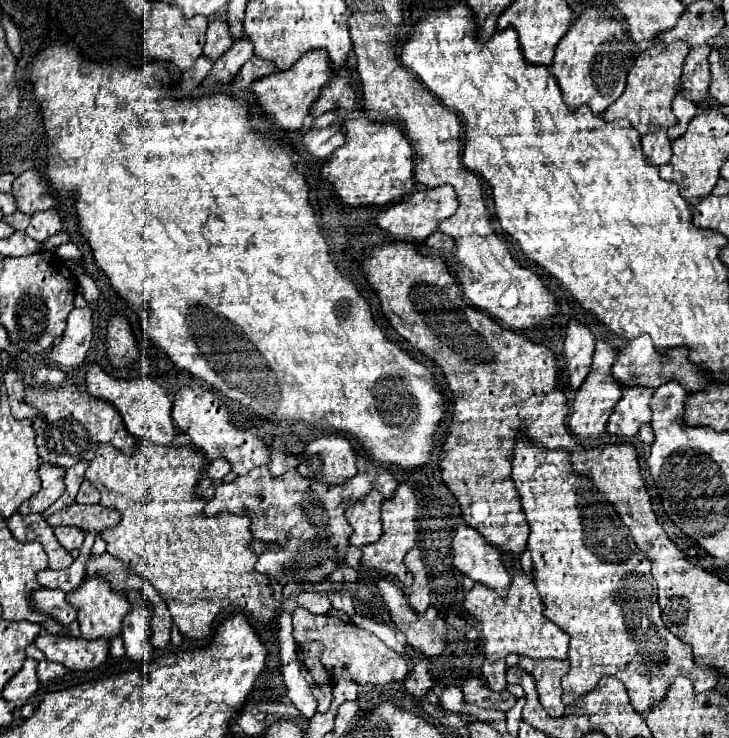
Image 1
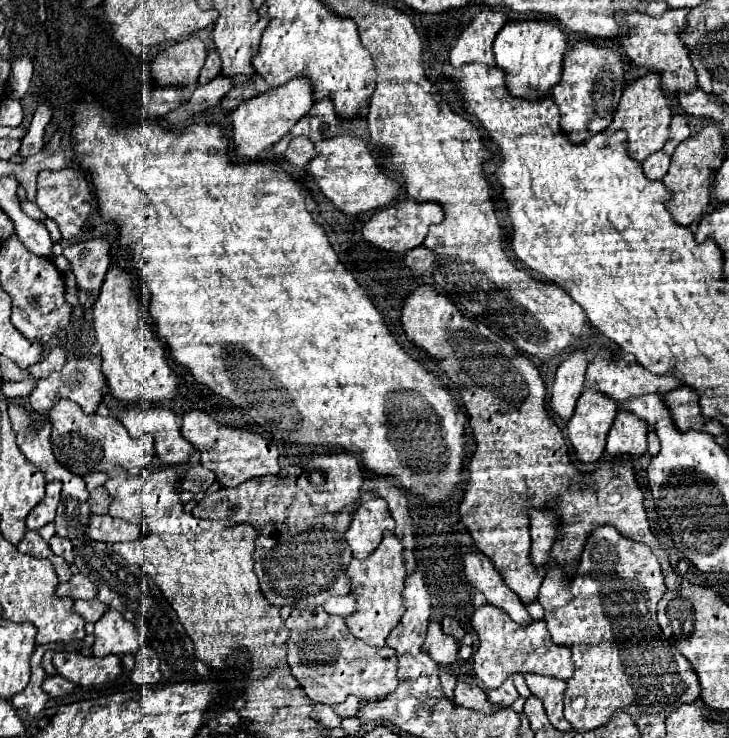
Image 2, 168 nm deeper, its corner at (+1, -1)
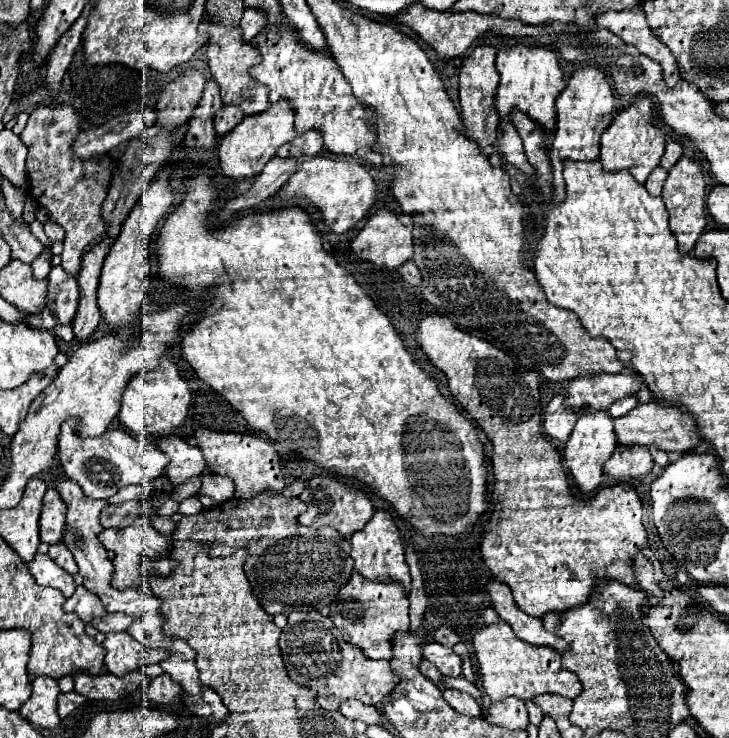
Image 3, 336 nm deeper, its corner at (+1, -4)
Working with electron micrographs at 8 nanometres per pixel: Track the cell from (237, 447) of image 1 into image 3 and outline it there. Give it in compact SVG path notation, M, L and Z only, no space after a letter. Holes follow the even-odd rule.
M206 428L196 430L194 438L196 438L198 448L204 454L208 470L212 474L218 474L218 476L228 476L234 482L234 486L236 486L234 496L236 498L252 498L264 490L282 492L284 476L280 470L280 458L268 440L258 438L249 432L217 432L206 430Z

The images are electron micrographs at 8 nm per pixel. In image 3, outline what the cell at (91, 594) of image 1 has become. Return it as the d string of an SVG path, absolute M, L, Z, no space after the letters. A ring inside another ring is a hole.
M108 632L102 648L106 650L104 666L116 676L124 676L148 664L158 664L166 658L164 650L144 648L130 632Z

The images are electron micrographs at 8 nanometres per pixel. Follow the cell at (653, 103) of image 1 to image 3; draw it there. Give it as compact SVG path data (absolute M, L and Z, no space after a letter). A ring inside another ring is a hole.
M640 96L638 102L624 108L618 118L604 130L602 134L602 146L600 146L600 162L604 170L620 170L628 168L630 174L638 182L646 182L648 174L660 164L660 158L664 154L664 130L658 124L656 106L650 96Z

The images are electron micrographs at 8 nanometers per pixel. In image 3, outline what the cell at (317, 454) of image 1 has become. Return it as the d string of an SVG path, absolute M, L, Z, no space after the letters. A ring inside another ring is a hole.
M314 476L306 482L306 488L302 490L300 498L308 504L308 510L304 514L300 514L298 522L312 526L312 528L322 528L322 526L332 526L336 528L342 536L350 536L356 530L362 530L364 524L372 518L374 508L370 498L366 496L364 490L344 484L338 478L330 478L330 476Z

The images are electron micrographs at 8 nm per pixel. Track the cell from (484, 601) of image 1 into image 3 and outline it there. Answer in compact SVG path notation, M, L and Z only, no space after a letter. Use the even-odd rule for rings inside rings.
M498 620L496 624L488 624L480 628L472 640L474 652L480 664L482 686L486 694L494 700L502 700L506 696L518 696L520 700L532 700L538 694L552 692L566 698L576 698L582 692L582 684L576 674L568 672L560 664L560 654L548 646L536 646L520 640L512 628Z

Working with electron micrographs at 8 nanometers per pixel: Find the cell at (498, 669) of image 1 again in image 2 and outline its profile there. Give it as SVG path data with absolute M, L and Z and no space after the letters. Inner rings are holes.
M506 681L500 689L494 689L494 691L488 691L488 701L492 701L492 705L504 709L504 707L510 707L516 699L518 699L518 691L514 687L512 681Z

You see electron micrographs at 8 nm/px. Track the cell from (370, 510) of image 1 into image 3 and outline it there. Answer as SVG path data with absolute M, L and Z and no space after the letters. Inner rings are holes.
M374 510L374 516L368 520L368 524L360 532L354 532L350 536L350 544L354 570L358 570L362 576L368 576L370 580L396 580L406 588L406 592L410 590L410 572L404 564L400 532L388 510Z

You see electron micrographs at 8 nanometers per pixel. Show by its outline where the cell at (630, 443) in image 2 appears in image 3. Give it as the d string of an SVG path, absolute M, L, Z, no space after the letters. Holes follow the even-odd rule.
M620 448L612 452L610 460L604 462L604 474L616 482L632 480L650 474L654 462L648 448Z

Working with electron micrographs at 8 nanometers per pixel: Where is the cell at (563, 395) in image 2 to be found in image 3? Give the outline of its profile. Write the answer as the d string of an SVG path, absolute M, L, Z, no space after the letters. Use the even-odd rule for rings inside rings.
M558 392L544 408L544 432L552 440L566 442L576 420L578 420L576 412L568 412L568 408L564 408L564 394L562 392Z

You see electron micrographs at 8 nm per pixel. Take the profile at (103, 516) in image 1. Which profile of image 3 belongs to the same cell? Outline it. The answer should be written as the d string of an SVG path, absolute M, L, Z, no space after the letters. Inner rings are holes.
M140 520L138 524L132 524L132 526L126 526L126 528L106 528L106 530L100 532L100 542L106 550L112 550L116 554L116 558L114 558L114 578L112 578L112 584L116 588L126 588L126 586L138 584L146 576L146 572L142 572L142 568L140 568L140 560L144 556L156 560L154 574L158 574L158 576L168 576L172 572L172 568L176 566L172 560L166 558L166 554L170 550L168 540L162 534L158 534L148 520Z

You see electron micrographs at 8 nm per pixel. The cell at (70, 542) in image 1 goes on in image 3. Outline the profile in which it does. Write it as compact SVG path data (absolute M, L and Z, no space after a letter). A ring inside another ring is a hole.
M60 542L60 544L52 544L50 550L48 550L48 556L50 556L58 566L62 566L68 574L76 574L76 572L78 572L72 552L70 552L62 542Z

